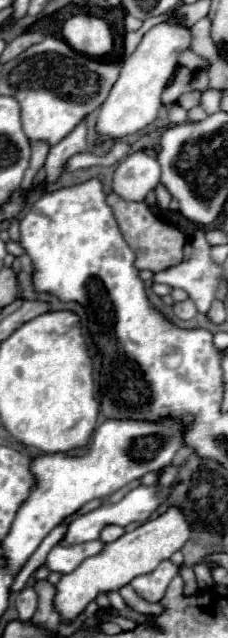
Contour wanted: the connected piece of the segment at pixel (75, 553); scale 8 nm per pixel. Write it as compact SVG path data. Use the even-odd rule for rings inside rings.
M97 538L97 540L91 540L91 542L83 542L83 544L77 544L77 546L55 546L45 564L49 566L49 570L53 572L61 572L61 574L71 574L85 558L89 556L95 556L103 550L103 542Z

